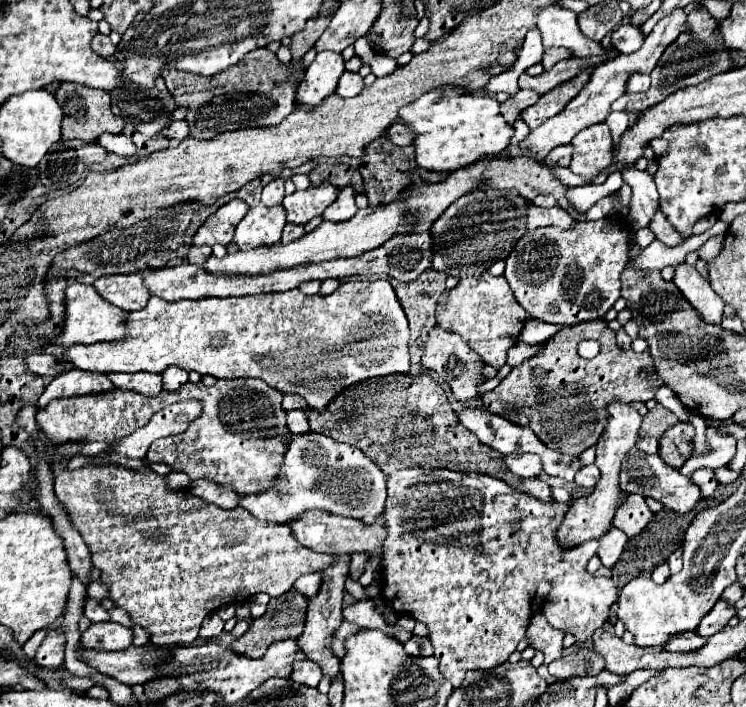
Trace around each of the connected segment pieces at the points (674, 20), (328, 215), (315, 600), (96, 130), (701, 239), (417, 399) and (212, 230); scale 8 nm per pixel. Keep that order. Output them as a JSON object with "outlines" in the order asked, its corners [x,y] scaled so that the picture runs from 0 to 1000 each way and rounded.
{"outlines":[[[[910,10],[910,13],[899,16],[894,24],[889,24],[878,35],[878,41],[865,52],[865,61],[862,61],[862,66],[857,72],[843,75],[843,78],[827,78],[824,83],[819,83],[819,86],[806,89],[803,95],[798,95],[795,103],[792,103],[790,117],[779,126],[779,132],[749,163],[733,168],[725,180],[714,182],[696,205],[682,205],[666,222],[677,222],[677,225],[685,225],[685,222],[706,222],[712,228],[728,228],[736,219],[736,214],[741,214],[749,205],[760,205],[776,185],[787,182],[790,177],[808,174],[814,168],[814,163],[819,160],[819,146],[827,143],[832,134],[838,134],[838,120],[840,120],[843,109],[849,103],[873,103],[878,98],[883,81],[889,78],[889,72],[902,58],[908,58],[908,52],[913,47],[918,47],[918,44],[924,44],[921,18]]],[[[462,264],[454,270],[454,279],[449,284],[449,290],[444,290],[436,301],[433,301],[433,313],[465,313],[479,301],[479,290],[476,290],[476,270],[471,264]]],[[[454,785],[444,802],[430,808],[433,827],[430,827],[428,839],[414,847],[409,893],[398,904],[401,915],[406,918],[406,924],[412,924],[412,929],[417,935],[422,935],[433,946],[433,955],[441,955],[444,960],[454,955],[454,932],[444,921],[444,904],[446,904],[446,895],[454,890],[454,884],[460,878],[460,873],[457,873],[457,853],[460,853],[460,836],[462,836],[460,827],[462,827],[462,819],[468,813],[468,796],[471,796],[471,785]]],[[[82,117],[79,129],[74,132],[79,149],[87,157],[87,168],[84,168],[84,197],[109,197],[114,202],[130,202],[130,197],[138,188],[165,188],[165,177],[168,171],[162,165],[154,165],[149,160],[149,149],[146,149],[146,132],[135,129],[135,126],[122,126],[114,120],[101,120],[101,117]]],[[[961,313],[950,325],[938,332],[926,332],[926,338],[918,338],[908,349],[891,349],[886,341],[875,341],[870,349],[859,355],[859,361],[851,366],[854,380],[891,380],[905,378],[918,369],[918,364],[926,355],[934,355],[948,338],[958,332],[972,332],[977,318],[969,313]]],[[[519,530],[492,536],[471,550],[462,550],[444,567],[436,584],[414,579],[412,590],[417,595],[417,610],[433,612],[449,624],[481,632],[516,672],[535,663],[551,661],[594,661],[605,666],[642,666],[677,683],[688,692],[706,697],[728,711],[739,711],[739,689],[723,675],[698,678],[690,675],[677,658],[674,644],[664,635],[647,629],[629,607],[618,601],[607,584],[599,559],[591,545],[586,545],[575,530]]],[[[312,281],[304,290],[294,293],[280,310],[277,315],[267,324],[267,330],[261,330],[259,335],[259,347],[269,349],[269,347],[307,347],[312,341],[312,330],[315,321],[320,318],[320,313],[328,307],[328,301],[334,298],[331,287],[323,281]]]]}

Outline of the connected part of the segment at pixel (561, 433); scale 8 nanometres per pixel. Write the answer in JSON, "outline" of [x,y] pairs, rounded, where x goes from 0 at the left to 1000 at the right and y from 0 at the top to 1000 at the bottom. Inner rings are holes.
{"outline":[[[808,451],[784,454],[782,460],[757,463],[731,485],[731,494],[709,511],[690,519],[661,553],[647,559],[647,576],[690,601],[712,607],[733,632],[779,644],[784,635],[800,627],[814,598],[814,570],[819,567],[870,567],[891,539],[881,533],[875,505],[870,496],[854,499],[849,494],[830,494],[824,485],[824,468],[814,463]],[[782,479],[798,479],[806,485],[806,496],[798,508],[782,508],[773,499],[773,488]]]}

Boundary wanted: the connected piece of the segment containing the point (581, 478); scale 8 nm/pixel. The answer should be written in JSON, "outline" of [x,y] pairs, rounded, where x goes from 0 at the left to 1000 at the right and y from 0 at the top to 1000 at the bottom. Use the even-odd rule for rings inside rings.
{"outline":[[[784,658],[782,663],[776,663],[776,669],[771,672],[771,686],[782,689],[782,692],[795,692],[803,680],[806,669],[800,663],[800,658]]]}

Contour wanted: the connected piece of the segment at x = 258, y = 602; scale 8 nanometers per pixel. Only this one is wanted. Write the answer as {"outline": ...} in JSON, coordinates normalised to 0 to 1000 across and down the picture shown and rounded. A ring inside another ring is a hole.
{"outline":[[[345,839],[334,847],[334,861],[336,861],[336,873],[350,873],[358,861],[358,853],[361,853],[361,842],[358,839]]]}

